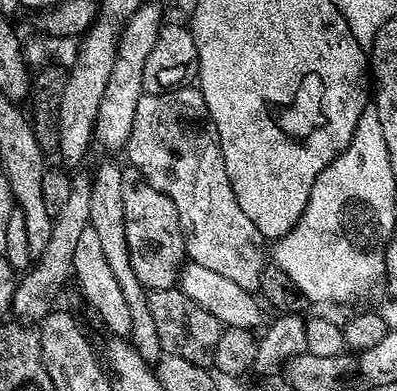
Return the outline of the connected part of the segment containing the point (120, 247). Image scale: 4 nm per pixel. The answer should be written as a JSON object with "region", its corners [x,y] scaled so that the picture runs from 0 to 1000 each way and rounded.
{"region":[[[270,417],[239,448],[239,468],[227,471],[229,512],[224,514],[224,578],[239,588],[254,616],[254,639],[264,647],[264,668],[275,668],[275,688],[285,688],[285,708],[295,729],[315,749],[315,770],[325,785],[330,852],[325,870],[345,903],[365,921],[390,923],[403,916],[406,890],[395,862],[395,831],[385,831],[385,801],[375,801],[368,734],[345,719],[345,698],[335,698],[335,678],[325,668],[325,627],[315,596],[315,545],[310,542],[310,440],[307,425]]]}

